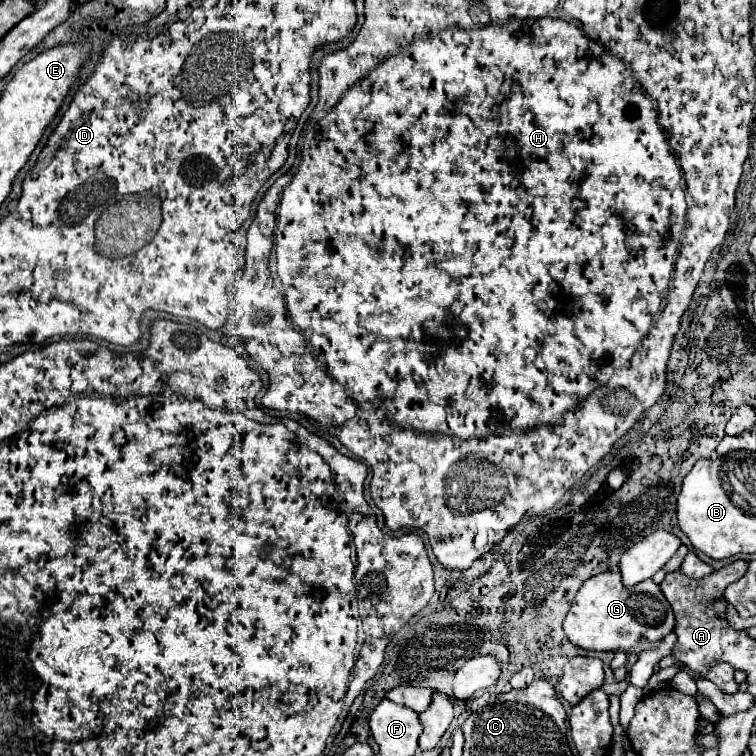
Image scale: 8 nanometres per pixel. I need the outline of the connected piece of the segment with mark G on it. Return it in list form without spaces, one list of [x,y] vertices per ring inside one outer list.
[[[602,572],[586,580],[564,620],[564,632],[574,646],[602,652],[630,652],[642,640],[660,642],[672,630],[674,612],[660,586],[654,580],[644,580],[632,588],[626,588],[620,572]]]

